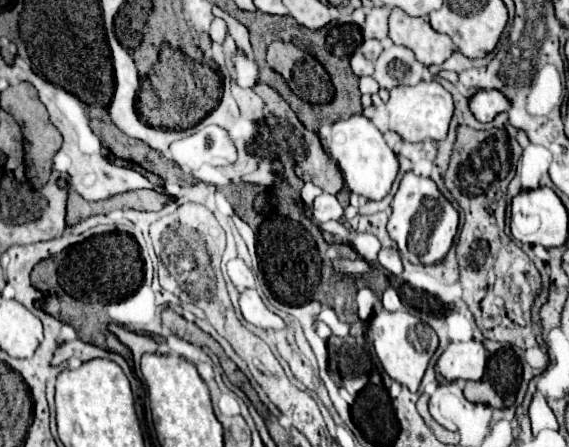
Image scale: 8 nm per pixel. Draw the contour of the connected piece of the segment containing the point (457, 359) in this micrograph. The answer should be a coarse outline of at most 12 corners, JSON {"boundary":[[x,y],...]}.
{"boundary":[[452,342],[436,370],[446,380],[480,380],[482,342]]}

